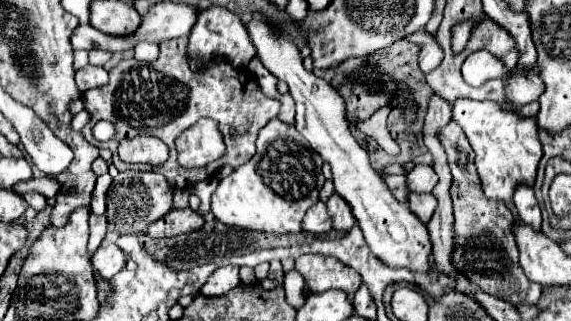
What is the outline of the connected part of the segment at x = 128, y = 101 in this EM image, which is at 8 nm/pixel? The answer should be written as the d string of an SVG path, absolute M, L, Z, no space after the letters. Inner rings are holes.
M173 38L169 42L161 44L159 58L151 62L137 62L135 58L121 60L111 72L109 72L109 84L87 90L83 94L85 110L91 112L91 122L83 128L83 136L87 142L97 144L99 148L109 148L113 152L113 164L117 170L127 168L147 168L153 172L161 172L171 188L183 188L183 166L177 162L175 152L175 138L187 130L191 124L195 124L201 116L213 116L213 120L219 122L219 130L227 144L227 156L219 158L217 162L205 166L207 176L215 174L221 166L229 164L231 168L237 168L255 154L255 138L257 132L279 114L279 100L267 98L261 90L257 80L247 70L237 70L233 64L221 60L209 60L197 70L189 68L187 58L187 38ZM243 88L257 88L257 90L243 90ZM99 120L109 120L117 126L117 136L109 142L99 142L93 138L93 126ZM135 136L155 136L163 140L171 152L169 162L163 162L159 166L151 164L125 164L121 162L117 154L119 140L123 138L135 138Z

